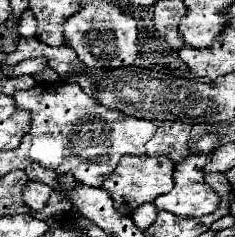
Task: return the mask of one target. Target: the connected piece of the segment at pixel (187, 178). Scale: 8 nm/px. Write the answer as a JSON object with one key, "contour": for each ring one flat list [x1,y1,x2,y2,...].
{"contour":[[193,154,185,158,185,163,177,163,173,171,175,187,169,193,159,195,155,199,155,207,185,217,201,217,213,213,219,205,219,199,213,189,205,187,201,173,201,167,210,160,210,155]]}

